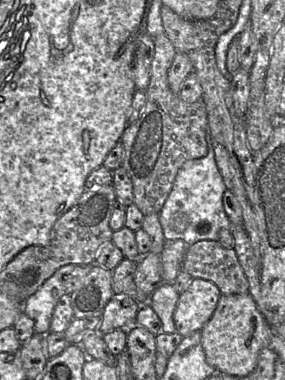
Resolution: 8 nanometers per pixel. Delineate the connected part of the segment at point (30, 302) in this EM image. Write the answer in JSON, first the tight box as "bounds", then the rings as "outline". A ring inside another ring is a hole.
{"bounds":[22,264,77,334],"outline":[[[68,264],[59,268],[41,287],[22,305],[22,312],[34,321],[35,334],[50,332],[54,308],[65,294],[66,281],[77,265]]]}

